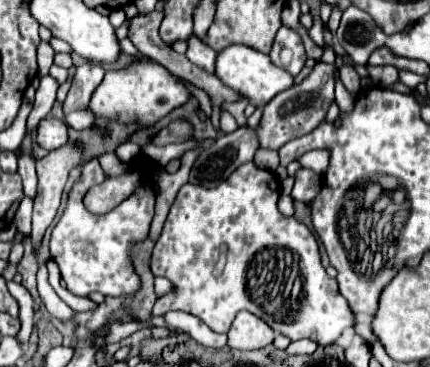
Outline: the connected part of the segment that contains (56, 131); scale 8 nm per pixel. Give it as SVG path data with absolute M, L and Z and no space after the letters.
M44 117L38 123L36 129L36 143L46 149L46 151L54 151L60 149L62 145L66 145L68 141L68 127L62 119L56 117Z

